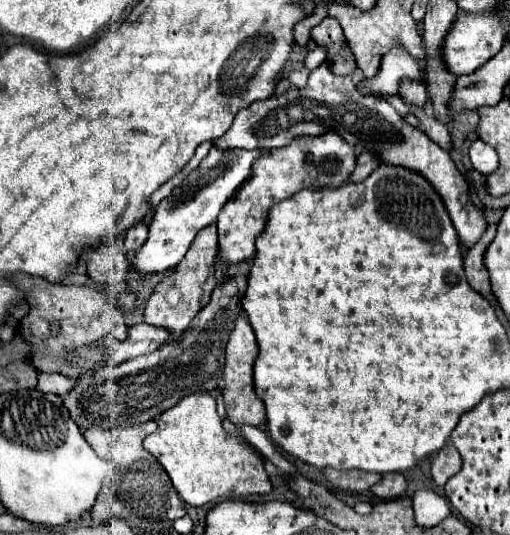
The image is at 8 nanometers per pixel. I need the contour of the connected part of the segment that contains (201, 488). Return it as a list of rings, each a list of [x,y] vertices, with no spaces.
[[[207,392],[189,394],[177,406],[165,410],[157,420],[157,430],[143,440],[143,446],[161,462],[179,498],[189,506],[199,508],[215,500],[237,500],[271,490],[261,458],[253,448],[223,430],[215,398]]]

